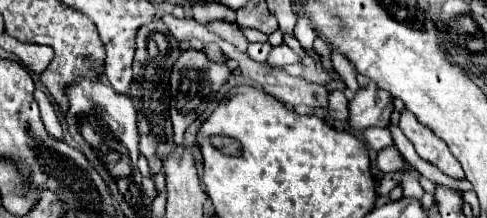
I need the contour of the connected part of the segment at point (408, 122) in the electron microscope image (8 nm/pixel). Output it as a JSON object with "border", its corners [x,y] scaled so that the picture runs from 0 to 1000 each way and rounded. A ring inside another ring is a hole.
{"border":[[[838,505],[825,514],[825,532],[821,532],[821,587],[834,615],[834,633],[850,661],[854,697],[875,743],[899,761],[924,817],[953,826],[949,761],[940,752],[940,734],[932,734],[932,716],[924,706],[924,688],[912,661],[912,642],[895,633],[875,578],[867,578],[846,514],[838,514]]]}

